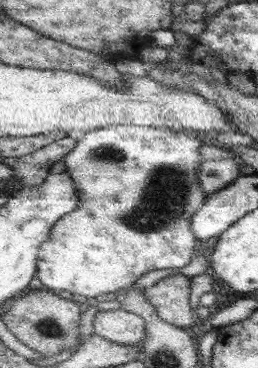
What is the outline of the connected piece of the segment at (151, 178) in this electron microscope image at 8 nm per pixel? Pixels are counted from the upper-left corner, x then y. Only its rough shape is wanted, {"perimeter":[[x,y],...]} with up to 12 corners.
{"perimeter":[[116,125],[64,157],[81,206],[39,251],[50,291],[181,269],[203,140]]}

